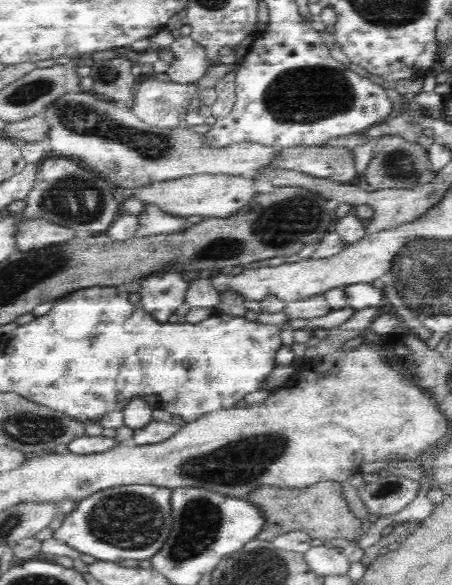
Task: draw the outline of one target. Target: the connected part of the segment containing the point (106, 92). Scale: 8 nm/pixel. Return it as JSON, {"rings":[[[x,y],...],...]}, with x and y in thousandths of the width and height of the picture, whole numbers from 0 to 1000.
{"rings":[[[279,96],[210,104],[199,113],[197,130],[206,137],[201,159],[294,186],[305,135],[290,125],[292,111],[292,103]]]}

